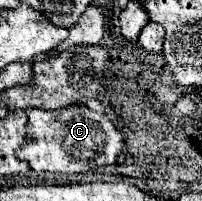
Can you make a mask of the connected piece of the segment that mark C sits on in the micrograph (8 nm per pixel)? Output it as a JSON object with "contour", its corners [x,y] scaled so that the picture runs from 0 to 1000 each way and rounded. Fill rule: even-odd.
{"contour":[[[337,527],[307,547],[198,547],[129,537],[139,567],[139,697],[129,726],[79,756],[89,796],[139,806],[168,856],[277,856],[277,866],[416,866],[545,826],[574,806],[594,736],[594,657],[495,557],[455,557],[416,527]]]}

